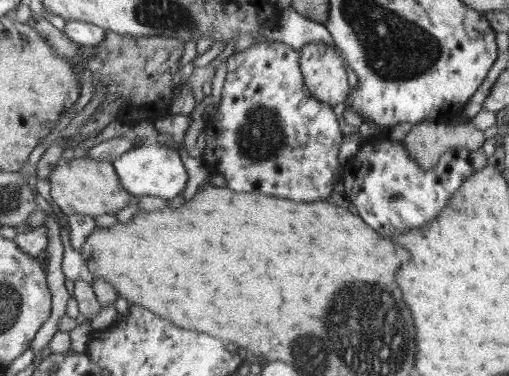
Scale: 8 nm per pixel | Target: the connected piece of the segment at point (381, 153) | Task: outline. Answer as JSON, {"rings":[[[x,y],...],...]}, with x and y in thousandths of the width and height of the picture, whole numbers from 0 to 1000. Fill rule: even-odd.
{"rings":[[[764,367],[741,388],[717,378],[701,415],[678,436],[670,495],[688,500],[680,511],[692,511],[690,548],[731,606],[756,630],[792,625],[853,585],[902,508],[910,481],[927,465],[919,402],[884,391],[864,410],[861,431],[825,452],[825,441],[802,420],[790,372]]]}

